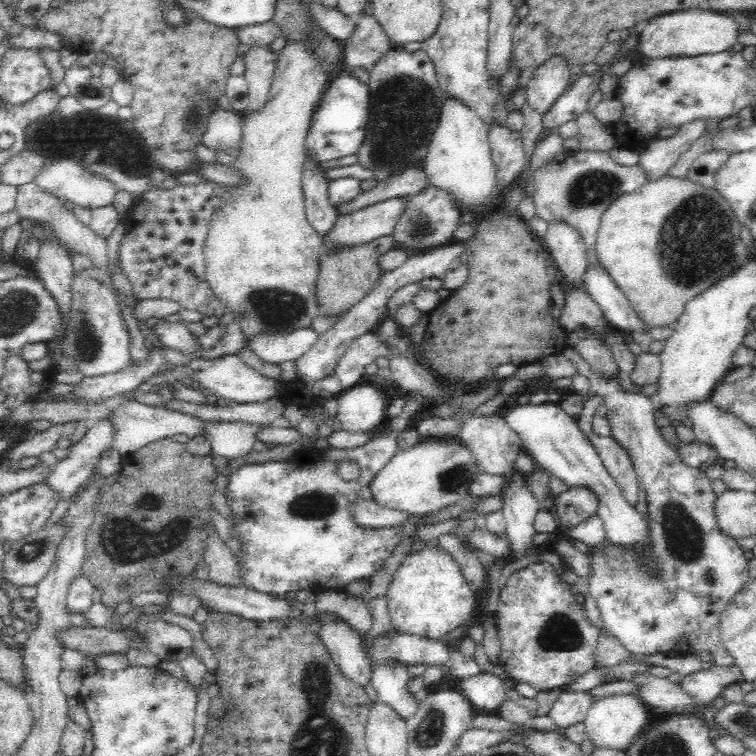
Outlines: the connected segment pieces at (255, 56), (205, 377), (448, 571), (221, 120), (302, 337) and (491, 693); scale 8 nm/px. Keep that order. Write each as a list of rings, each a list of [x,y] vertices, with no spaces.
[[[253,46],[244,56],[244,79],[248,85],[249,104],[245,112],[263,109],[280,56],[268,46]]]
[[[238,354],[217,359],[198,357],[192,359],[187,366],[193,370],[193,378],[200,382],[201,389],[207,394],[214,394],[220,401],[238,404],[266,402],[280,394],[281,382],[258,374],[256,370],[246,365]]]
[[[428,543],[422,550],[409,554],[402,560],[393,574],[386,593],[387,609],[393,629],[406,634],[415,634],[424,638],[447,641],[449,632],[468,622],[472,616],[478,597],[464,578],[456,560],[444,548],[436,543]]]
[[[216,106],[209,114],[206,132],[200,138],[201,141],[216,152],[233,153],[243,135],[241,118],[242,114],[237,111]]]
[[[311,326],[288,332],[258,333],[251,338],[249,347],[262,361],[279,365],[288,360],[296,361],[314,346],[318,337]]]
[[[490,672],[460,679],[460,692],[473,704],[477,712],[494,713],[507,699],[503,680]]]

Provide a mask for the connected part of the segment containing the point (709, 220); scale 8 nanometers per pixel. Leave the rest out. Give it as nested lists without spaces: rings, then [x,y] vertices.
[[[668,174],[656,180],[649,180],[644,186],[641,186],[634,192],[621,194],[608,206],[606,212],[601,216],[595,249],[597,250],[599,264],[604,267],[604,270],[610,275],[616,286],[627,296],[640,320],[644,321],[648,327],[654,330],[657,326],[668,326],[675,323],[683,313],[687,302],[690,302],[700,292],[715,285],[724,276],[732,275],[734,270],[738,270],[740,266],[744,266],[744,262],[750,256],[748,250],[746,250],[746,244],[740,237],[740,227],[741,222],[735,217],[730,203],[714,187],[704,188],[687,178],[674,178]]]

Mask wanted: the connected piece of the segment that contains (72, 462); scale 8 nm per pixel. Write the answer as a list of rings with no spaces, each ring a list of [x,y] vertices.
[[[103,419],[94,424],[80,442],[69,447],[68,456],[53,466],[44,483],[56,492],[59,500],[70,498],[94,474],[99,457],[113,447],[112,442],[112,423]]]

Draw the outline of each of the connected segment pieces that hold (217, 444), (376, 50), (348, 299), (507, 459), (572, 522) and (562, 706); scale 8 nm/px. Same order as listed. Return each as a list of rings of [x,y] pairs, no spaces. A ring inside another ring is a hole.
[[[206,422],[202,435],[208,439],[212,454],[227,459],[243,457],[252,451],[257,435],[265,425],[246,422]]]
[[[362,11],[355,17],[354,30],[343,45],[344,64],[353,70],[364,68],[370,72],[392,47],[391,40],[376,17]]]
[[[390,236],[381,237],[352,248],[338,248],[325,252],[320,258],[319,273],[316,281],[316,300],[319,302],[319,312],[326,316],[340,316],[360,302],[380,278],[382,270],[377,258],[392,250],[394,239]]]
[[[461,411],[457,418],[463,424],[459,441],[465,445],[475,460],[476,467],[483,472],[506,478],[516,470],[515,461],[519,452],[523,452],[522,440],[519,435],[509,428],[509,424],[497,413],[491,416],[471,416],[473,411]]]
[[[570,487],[554,496],[552,505],[558,526],[571,529],[596,513],[599,502],[589,489]]]
[[[563,690],[553,702],[549,716],[554,719],[560,731],[567,726],[583,722],[592,704],[591,692]]]

